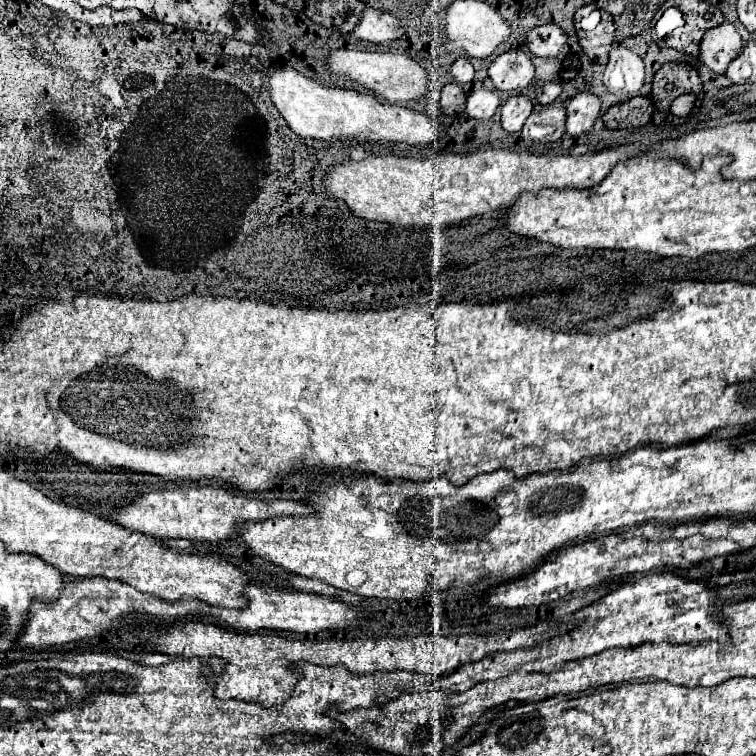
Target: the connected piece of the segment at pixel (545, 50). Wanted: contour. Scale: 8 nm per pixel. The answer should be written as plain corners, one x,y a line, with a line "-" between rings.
541,25
529,31
525,49
537,57
557,57
567,45
567,33
559,25

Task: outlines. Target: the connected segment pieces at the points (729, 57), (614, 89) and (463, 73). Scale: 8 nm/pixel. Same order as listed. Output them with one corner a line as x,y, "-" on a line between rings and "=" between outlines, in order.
731,23
719,25
719,29
711,29
711,33
703,37
699,59
703,65
711,65
717,75
725,75
729,63
741,53
743,47
745,43
=
615,47
605,69
605,87
613,95
637,95
645,83
645,63
629,49
=
457,59
451,67
451,73
453,77
457,79
459,85
465,85
465,83
471,83
473,81
473,75
475,75
475,69
471,65
469,59

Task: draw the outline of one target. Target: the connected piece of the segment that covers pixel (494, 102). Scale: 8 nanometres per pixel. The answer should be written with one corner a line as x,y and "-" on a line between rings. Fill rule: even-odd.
475,89
467,99
465,113
473,119
491,119
501,105
501,97
489,89

